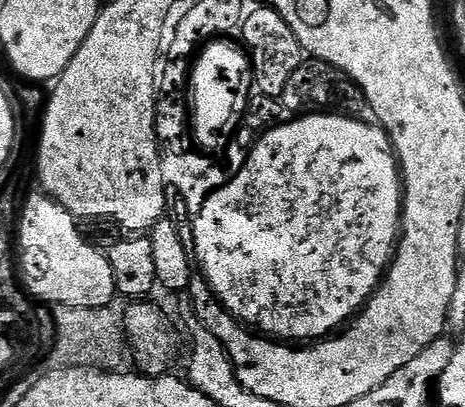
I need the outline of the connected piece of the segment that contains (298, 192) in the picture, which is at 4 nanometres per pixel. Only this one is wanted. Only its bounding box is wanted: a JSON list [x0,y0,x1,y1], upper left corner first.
[193,114,405,342]

